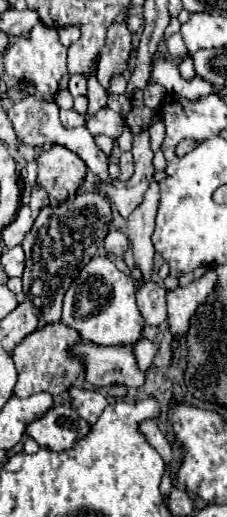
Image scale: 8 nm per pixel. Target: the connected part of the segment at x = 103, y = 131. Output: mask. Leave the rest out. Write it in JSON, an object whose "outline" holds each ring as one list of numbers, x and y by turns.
{"outline":[[102,107,96,115,92,115,86,123,86,129,92,135,108,135,112,139,118,139,124,131,124,117,110,107]]}

